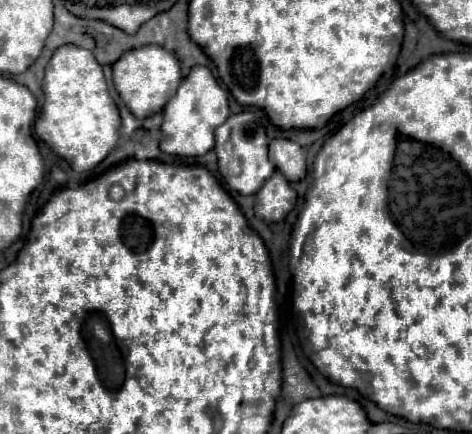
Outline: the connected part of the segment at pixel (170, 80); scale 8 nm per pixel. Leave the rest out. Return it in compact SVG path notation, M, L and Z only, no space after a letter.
M142 46L142 48L126 52L112 66L112 72L114 72L114 86L120 98L124 100L128 110L140 120L156 112L162 112L162 108L166 106L170 96L174 96L182 80L178 58L174 56L174 52L168 52L162 46Z

